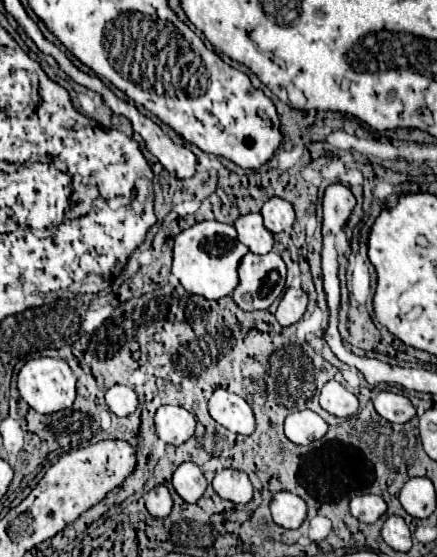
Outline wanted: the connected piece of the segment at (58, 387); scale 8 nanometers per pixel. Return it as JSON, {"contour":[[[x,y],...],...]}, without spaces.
{"contour":[[[35,358],[29,360],[17,378],[17,386],[19,386],[19,394],[21,398],[39,414],[53,414],[65,408],[71,408],[75,402],[75,376],[69,368],[69,364],[61,358]]]}

